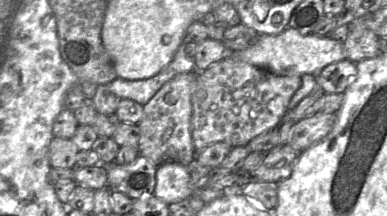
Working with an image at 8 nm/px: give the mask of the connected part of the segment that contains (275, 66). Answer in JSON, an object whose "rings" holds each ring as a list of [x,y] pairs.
{"rings":[[[286,27],[277,35],[259,35],[250,47],[233,52],[232,56],[275,75],[301,76],[316,74],[324,67],[346,59],[346,52],[343,43],[332,39],[330,35],[302,35],[295,29]]]}

